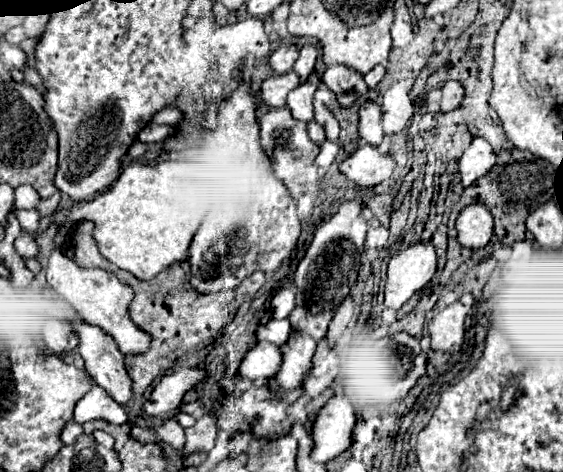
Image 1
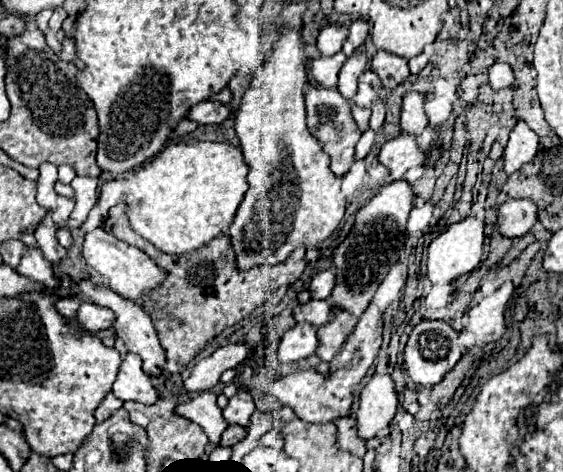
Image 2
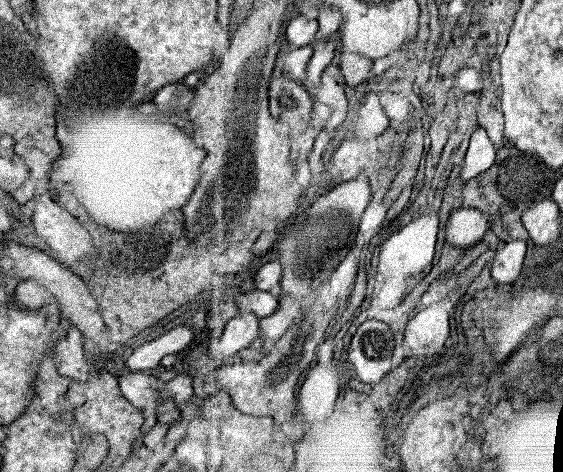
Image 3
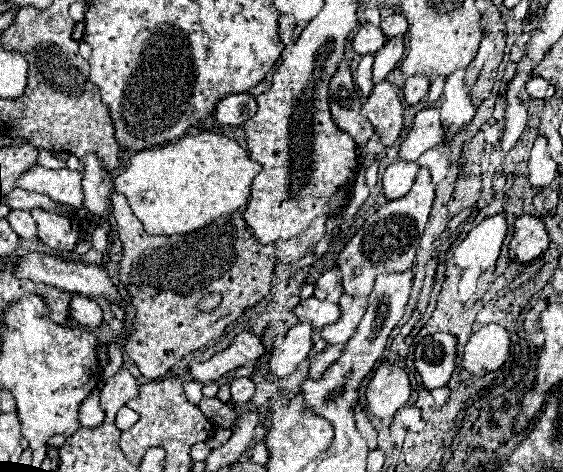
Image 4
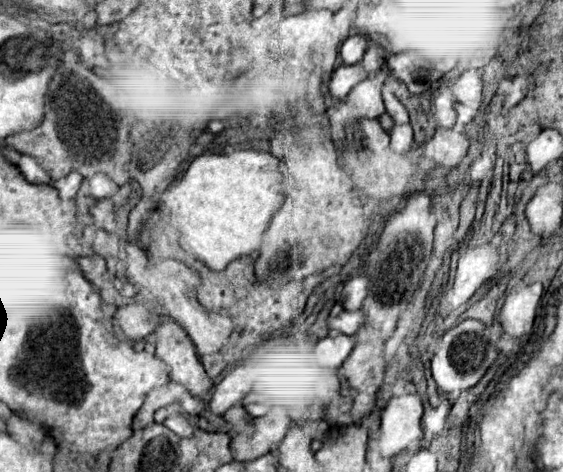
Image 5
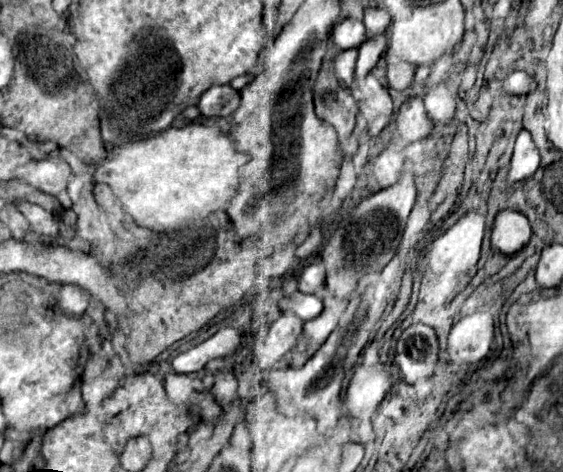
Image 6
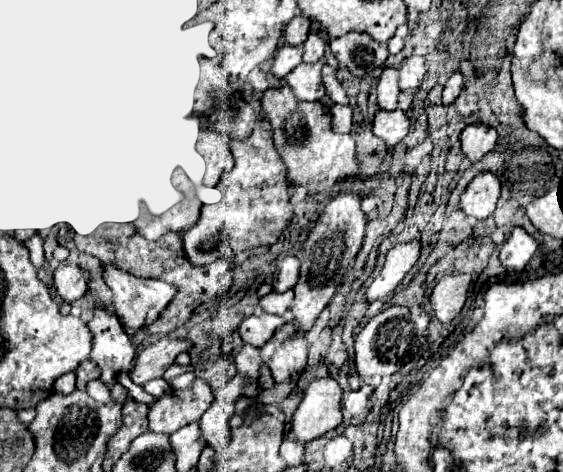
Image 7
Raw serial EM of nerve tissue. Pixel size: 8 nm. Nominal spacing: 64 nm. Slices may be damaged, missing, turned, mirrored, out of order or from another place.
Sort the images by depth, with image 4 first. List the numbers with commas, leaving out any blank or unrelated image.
4, 6, 3, 2, 1, 5, 7

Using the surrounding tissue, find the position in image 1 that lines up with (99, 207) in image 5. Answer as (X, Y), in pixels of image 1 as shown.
(29, 219)

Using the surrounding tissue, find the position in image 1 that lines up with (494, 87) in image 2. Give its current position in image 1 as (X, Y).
(448, 101)

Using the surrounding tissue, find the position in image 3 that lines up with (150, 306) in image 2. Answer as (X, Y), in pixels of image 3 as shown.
(98, 285)

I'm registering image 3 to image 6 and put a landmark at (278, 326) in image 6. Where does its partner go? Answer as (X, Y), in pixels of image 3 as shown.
(232, 322)

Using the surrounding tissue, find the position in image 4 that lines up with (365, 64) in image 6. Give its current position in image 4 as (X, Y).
(382, 72)

